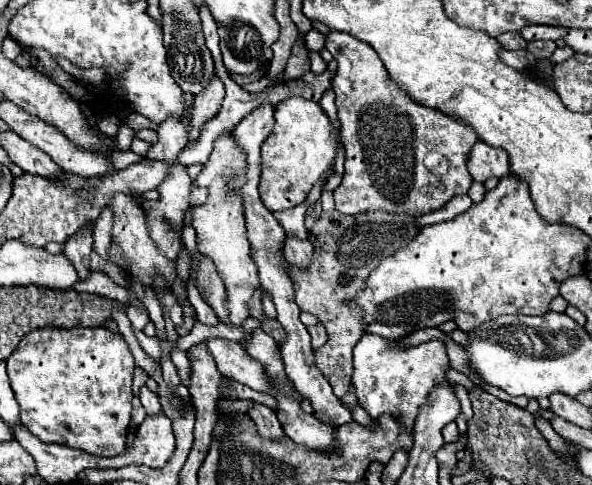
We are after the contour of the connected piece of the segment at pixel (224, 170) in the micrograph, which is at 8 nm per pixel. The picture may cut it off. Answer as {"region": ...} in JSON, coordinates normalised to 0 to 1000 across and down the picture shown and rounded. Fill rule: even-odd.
{"region":[[[390,274],[373,278],[363,291],[363,307],[353,320],[353,332],[346,336],[346,348],[326,373],[329,381],[353,390],[353,410],[340,427],[323,427],[326,468],[333,476],[333,513],[363,542],[367,563],[383,592],[383,633],[390,641],[387,658],[397,670],[407,670],[421,654],[417,616],[424,616],[431,592],[438,592],[434,551],[424,534],[424,522],[421,522],[424,509],[421,509],[421,497],[417,497],[417,485],[414,485],[410,423],[407,423],[404,406],[387,398],[387,390],[400,390],[414,377],[410,365],[414,365],[414,320],[410,320],[410,311],[404,311]]]}

